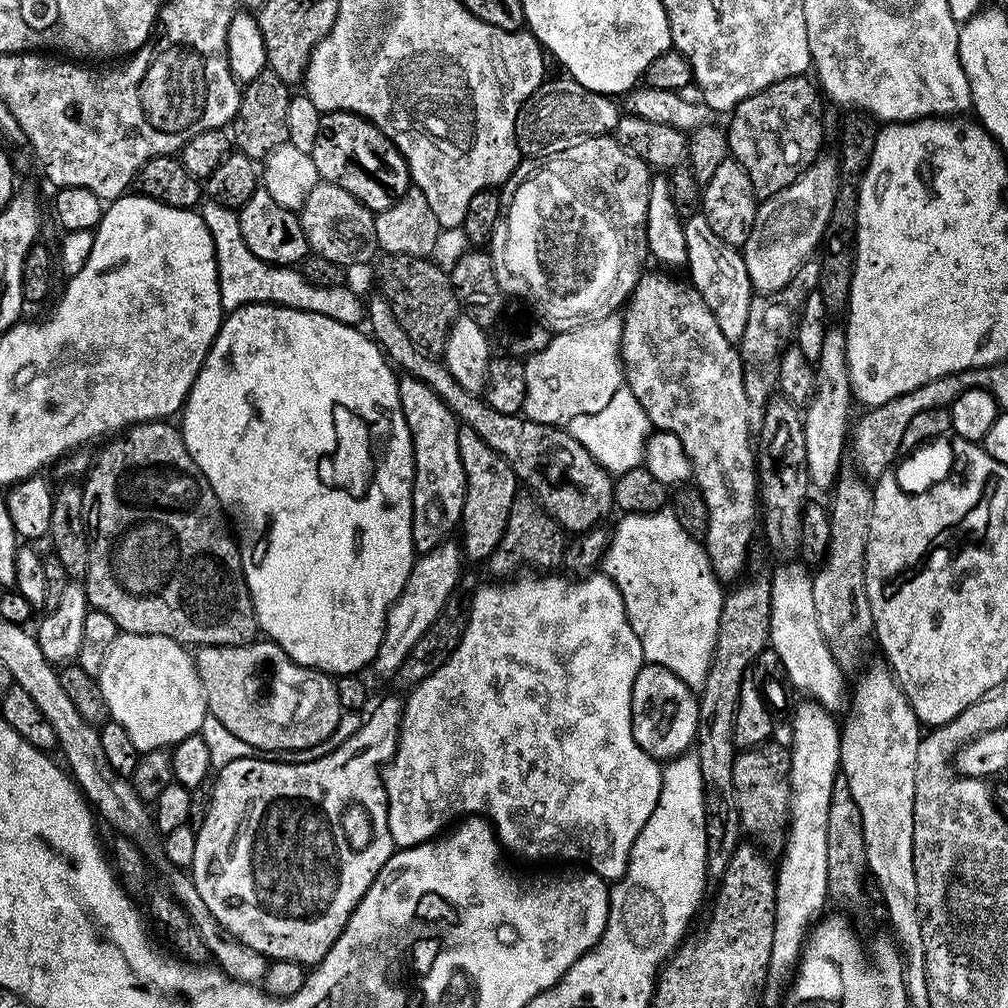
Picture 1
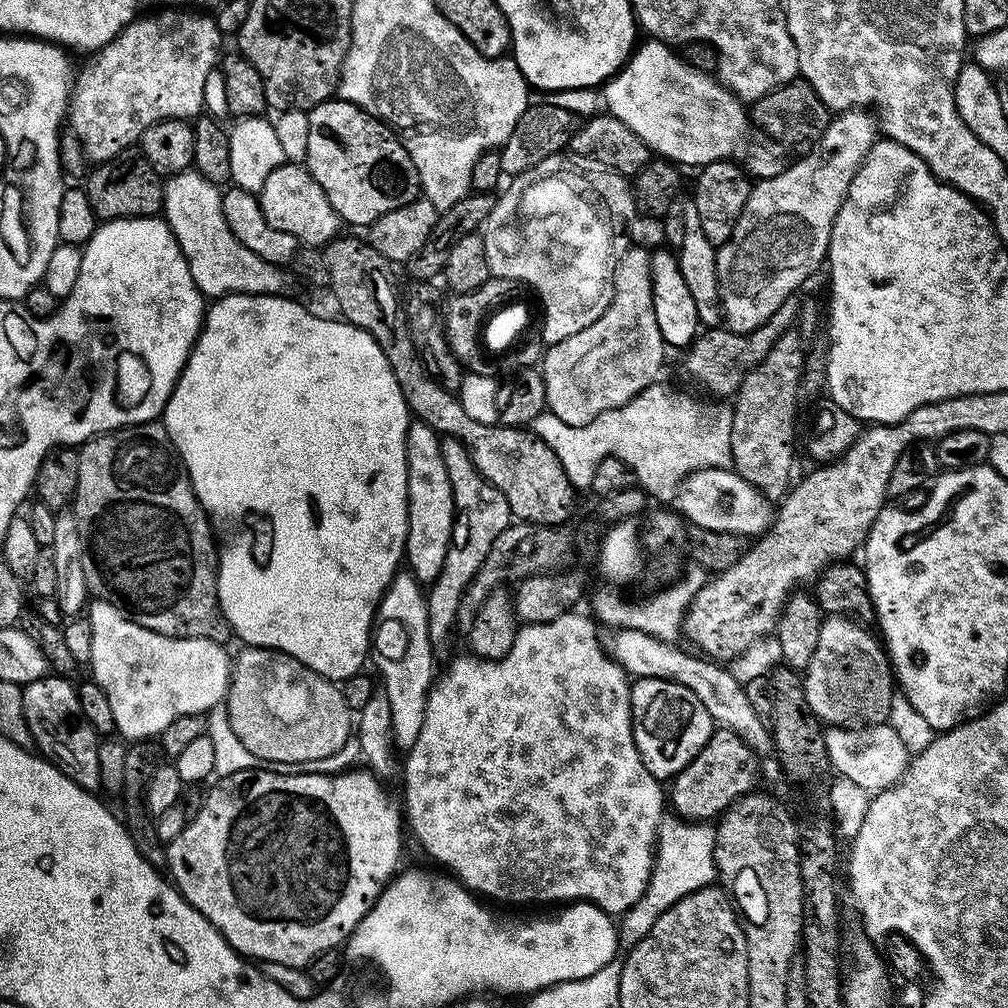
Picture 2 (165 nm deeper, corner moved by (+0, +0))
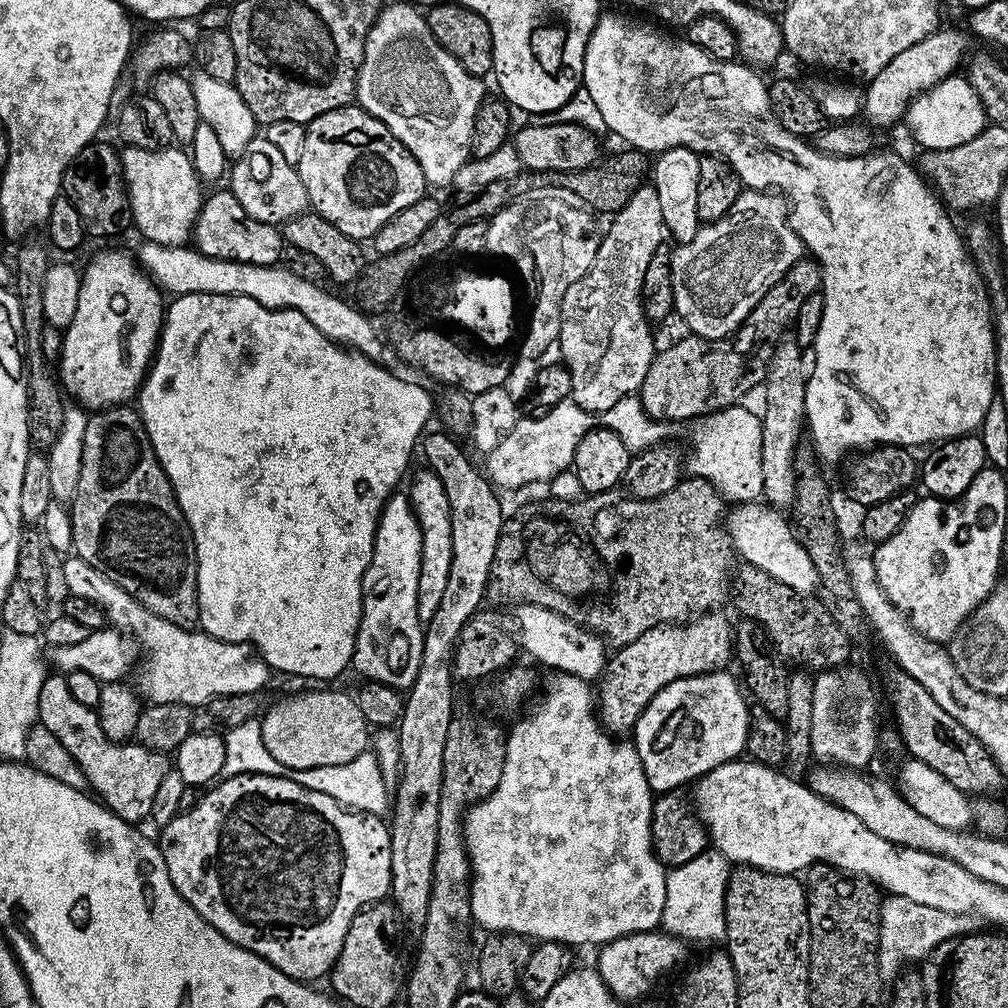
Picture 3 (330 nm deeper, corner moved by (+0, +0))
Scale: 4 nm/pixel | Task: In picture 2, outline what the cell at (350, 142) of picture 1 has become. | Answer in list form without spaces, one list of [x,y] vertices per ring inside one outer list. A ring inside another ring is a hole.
[[[333,98],[322,102],[308,113],[310,118],[310,142],[306,145],[308,173],[326,190],[326,198],[330,198],[330,206],[339,214],[345,225],[372,224],[382,214],[390,214],[390,210],[398,210],[398,206],[406,206],[414,202],[420,195],[420,179],[418,170],[414,170],[414,162],[404,148],[399,135],[383,120],[364,112],[349,100]]]

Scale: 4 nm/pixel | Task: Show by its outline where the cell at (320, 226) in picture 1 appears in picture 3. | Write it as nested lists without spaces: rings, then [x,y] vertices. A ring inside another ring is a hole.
[[[257,138],[250,141],[243,154],[235,157],[231,174],[230,191],[238,202],[242,202],[242,210],[246,210],[250,218],[258,218],[258,222],[282,226],[290,218],[301,216],[309,207],[306,186],[302,186],[295,164],[286,162],[282,153],[270,146],[268,140]]]

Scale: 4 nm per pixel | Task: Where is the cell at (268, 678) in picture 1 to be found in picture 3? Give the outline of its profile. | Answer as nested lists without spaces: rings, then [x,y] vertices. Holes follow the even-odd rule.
[[[300,692],[297,696],[288,696],[285,700],[280,700],[272,709],[263,713],[260,720],[260,733],[262,734],[262,742],[266,746],[266,750],[282,766],[286,766],[291,769],[293,773],[298,770],[310,770],[311,768],[337,768],[342,766],[346,762],[354,762],[354,758],[358,758],[358,754],[369,751],[370,748],[370,725],[362,718],[362,710],[358,710],[355,699],[351,695],[348,696],[344,692]]]

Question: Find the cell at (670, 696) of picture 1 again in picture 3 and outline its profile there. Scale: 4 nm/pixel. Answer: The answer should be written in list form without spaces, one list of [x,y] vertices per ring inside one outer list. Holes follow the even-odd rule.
[[[717,670],[670,682],[642,710],[634,729],[634,743],[653,793],[691,785],[747,749],[750,704],[744,701],[745,693],[730,673]]]

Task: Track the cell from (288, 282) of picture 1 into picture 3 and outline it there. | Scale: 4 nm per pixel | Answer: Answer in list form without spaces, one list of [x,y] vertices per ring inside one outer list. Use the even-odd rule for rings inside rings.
[[[169,146],[158,150],[125,147],[120,152],[120,171],[132,207],[132,224],[141,232],[141,237],[145,241],[160,243],[164,247],[179,248],[187,245],[192,240],[192,229],[196,226],[202,203],[202,191],[200,192],[202,181],[196,175],[191,155],[180,146]]]

